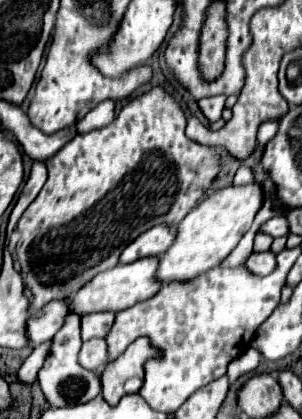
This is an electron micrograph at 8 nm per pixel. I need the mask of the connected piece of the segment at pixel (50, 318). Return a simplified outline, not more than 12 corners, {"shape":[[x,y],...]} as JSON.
{"shape":[[54,300],[26,320],[30,346],[52,340],[70,312]]}

